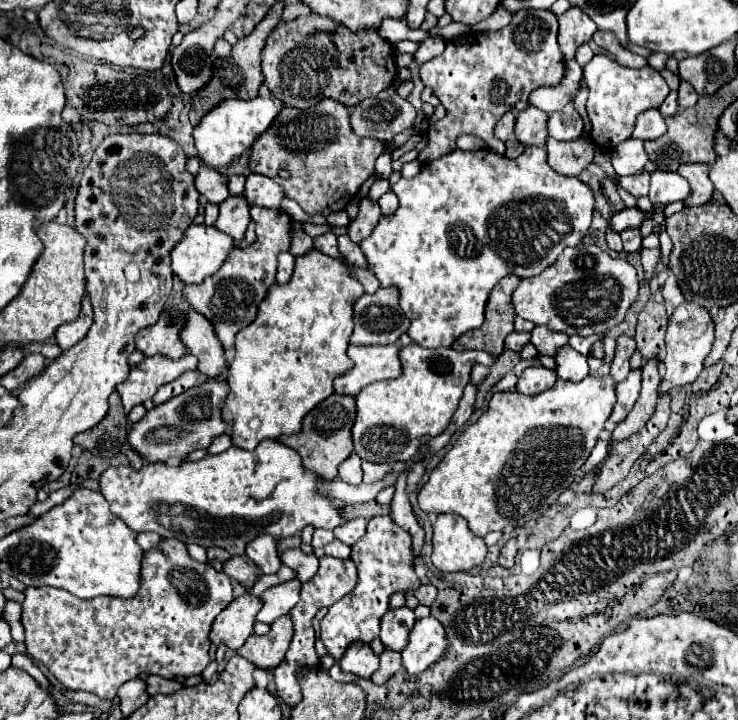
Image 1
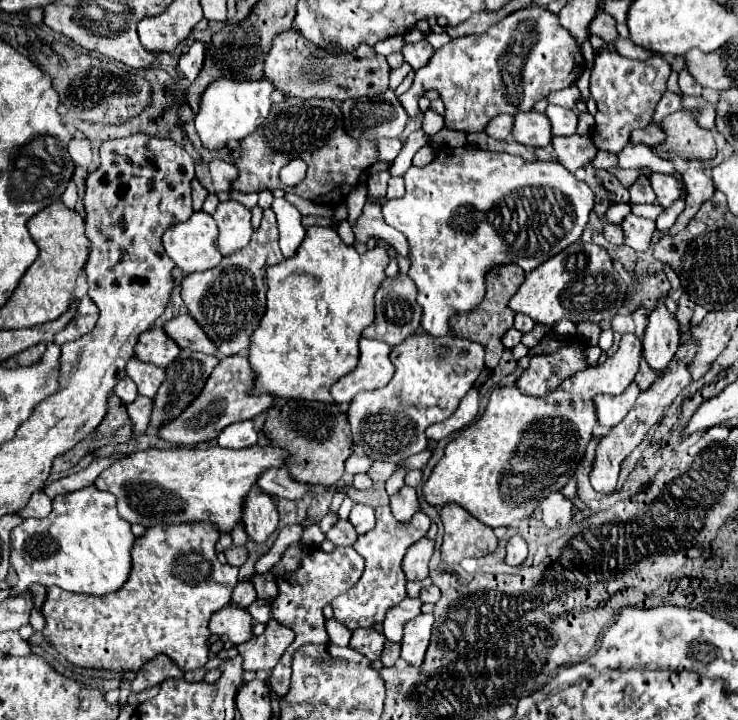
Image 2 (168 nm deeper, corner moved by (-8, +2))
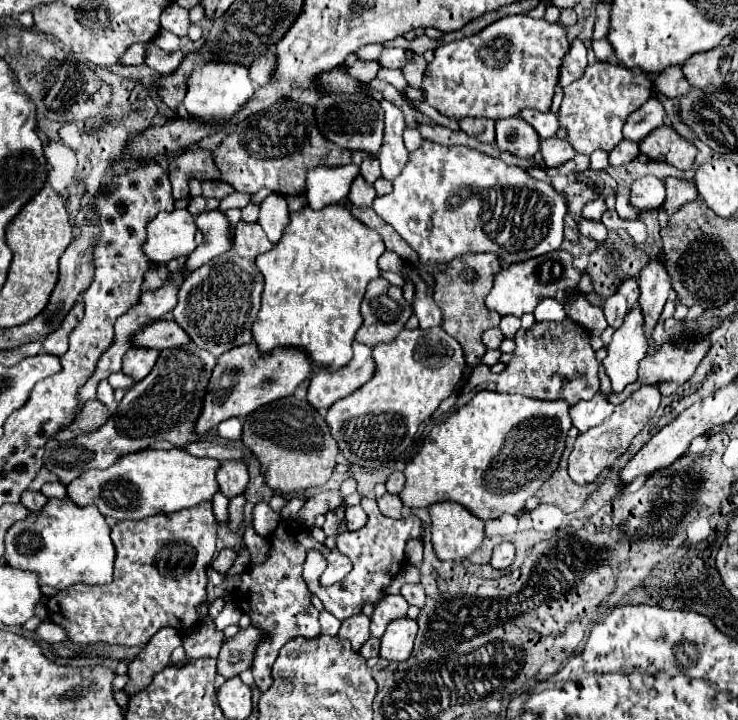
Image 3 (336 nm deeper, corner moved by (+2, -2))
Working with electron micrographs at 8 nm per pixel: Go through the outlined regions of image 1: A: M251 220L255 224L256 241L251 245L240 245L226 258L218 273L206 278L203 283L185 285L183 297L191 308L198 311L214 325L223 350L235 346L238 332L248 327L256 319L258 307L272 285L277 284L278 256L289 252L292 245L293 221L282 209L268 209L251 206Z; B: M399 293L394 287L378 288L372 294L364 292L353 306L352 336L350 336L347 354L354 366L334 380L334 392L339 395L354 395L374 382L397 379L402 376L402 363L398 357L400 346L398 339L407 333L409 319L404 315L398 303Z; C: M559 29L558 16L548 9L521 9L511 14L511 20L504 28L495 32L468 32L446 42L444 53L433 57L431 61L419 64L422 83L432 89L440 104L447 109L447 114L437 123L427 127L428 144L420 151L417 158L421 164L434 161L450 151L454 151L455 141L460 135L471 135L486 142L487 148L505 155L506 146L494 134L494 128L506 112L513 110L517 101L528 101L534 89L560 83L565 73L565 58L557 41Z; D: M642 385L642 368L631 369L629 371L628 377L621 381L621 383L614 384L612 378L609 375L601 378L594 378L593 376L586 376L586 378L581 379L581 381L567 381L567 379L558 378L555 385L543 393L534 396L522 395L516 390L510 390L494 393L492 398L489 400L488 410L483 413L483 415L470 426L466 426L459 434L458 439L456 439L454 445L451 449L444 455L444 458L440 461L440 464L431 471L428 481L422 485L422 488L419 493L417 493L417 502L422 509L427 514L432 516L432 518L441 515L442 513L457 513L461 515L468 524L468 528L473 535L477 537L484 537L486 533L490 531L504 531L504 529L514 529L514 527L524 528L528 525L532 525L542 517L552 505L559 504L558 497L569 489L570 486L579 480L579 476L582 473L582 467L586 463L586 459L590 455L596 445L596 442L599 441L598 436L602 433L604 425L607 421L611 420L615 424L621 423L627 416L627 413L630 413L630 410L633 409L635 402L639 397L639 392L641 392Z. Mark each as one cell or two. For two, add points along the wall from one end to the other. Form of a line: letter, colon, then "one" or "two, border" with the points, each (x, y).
A: one
B: two, border (349, 344), (373, 344), (396, 344)
C: one
D: two, border (615, 384), (615, 401), (609, 419)

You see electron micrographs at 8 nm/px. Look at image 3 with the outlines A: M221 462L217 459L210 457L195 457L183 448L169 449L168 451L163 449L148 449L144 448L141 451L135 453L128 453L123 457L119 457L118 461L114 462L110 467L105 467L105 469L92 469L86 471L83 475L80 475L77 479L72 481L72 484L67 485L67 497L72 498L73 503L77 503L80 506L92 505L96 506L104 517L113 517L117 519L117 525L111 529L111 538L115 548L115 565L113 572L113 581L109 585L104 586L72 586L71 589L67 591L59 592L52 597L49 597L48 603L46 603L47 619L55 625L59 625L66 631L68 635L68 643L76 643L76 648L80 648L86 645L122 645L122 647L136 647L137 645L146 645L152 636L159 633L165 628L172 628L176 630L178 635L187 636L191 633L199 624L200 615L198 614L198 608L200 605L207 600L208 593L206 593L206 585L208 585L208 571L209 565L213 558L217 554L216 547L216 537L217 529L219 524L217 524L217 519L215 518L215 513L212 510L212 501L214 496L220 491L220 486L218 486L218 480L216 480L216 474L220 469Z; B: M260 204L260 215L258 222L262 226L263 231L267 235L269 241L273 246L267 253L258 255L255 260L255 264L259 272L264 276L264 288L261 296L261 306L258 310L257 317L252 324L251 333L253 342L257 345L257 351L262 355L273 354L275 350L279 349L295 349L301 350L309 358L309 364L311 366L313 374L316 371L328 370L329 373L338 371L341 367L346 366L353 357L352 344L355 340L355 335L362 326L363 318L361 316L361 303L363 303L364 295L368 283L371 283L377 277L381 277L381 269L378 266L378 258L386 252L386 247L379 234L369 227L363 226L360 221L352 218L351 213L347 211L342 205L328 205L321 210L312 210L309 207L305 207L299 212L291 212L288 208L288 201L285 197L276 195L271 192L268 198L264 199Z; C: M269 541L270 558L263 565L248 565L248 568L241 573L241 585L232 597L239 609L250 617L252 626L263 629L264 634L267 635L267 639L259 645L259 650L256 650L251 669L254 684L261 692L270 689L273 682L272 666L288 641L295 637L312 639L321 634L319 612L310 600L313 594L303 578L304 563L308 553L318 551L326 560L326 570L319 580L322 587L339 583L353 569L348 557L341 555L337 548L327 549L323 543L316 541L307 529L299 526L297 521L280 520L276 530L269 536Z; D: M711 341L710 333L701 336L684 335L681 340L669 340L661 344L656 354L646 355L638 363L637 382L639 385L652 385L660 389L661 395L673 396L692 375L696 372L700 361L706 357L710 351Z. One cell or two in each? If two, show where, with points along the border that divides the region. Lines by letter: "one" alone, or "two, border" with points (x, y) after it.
A: two, border (210, 505), (201, 504), (174, 513), (118, 521)
B: two, border (291, 212), (287, 227), (278, 242), (273, 245)
C: one
D: one

